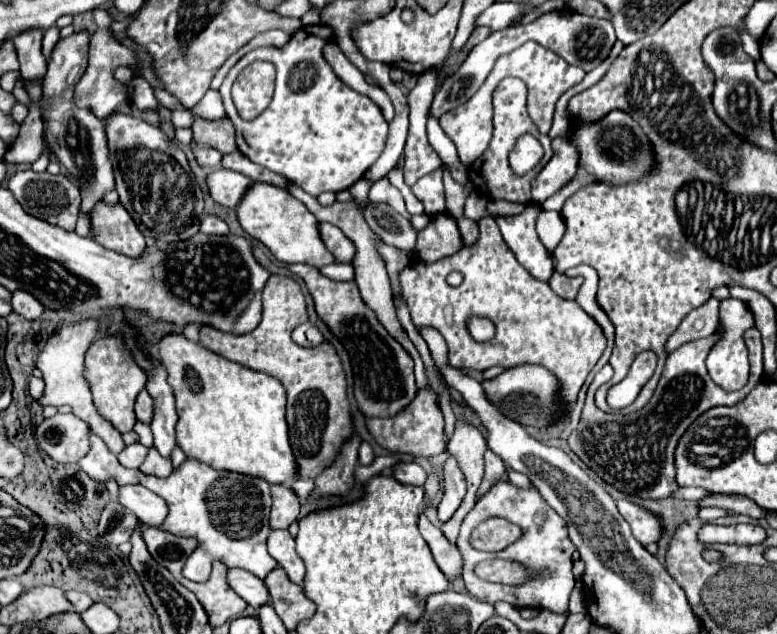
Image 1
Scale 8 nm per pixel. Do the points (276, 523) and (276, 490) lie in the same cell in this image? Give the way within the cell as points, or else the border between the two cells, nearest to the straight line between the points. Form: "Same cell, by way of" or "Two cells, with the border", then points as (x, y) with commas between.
Same cell, by way of (283, 521)

